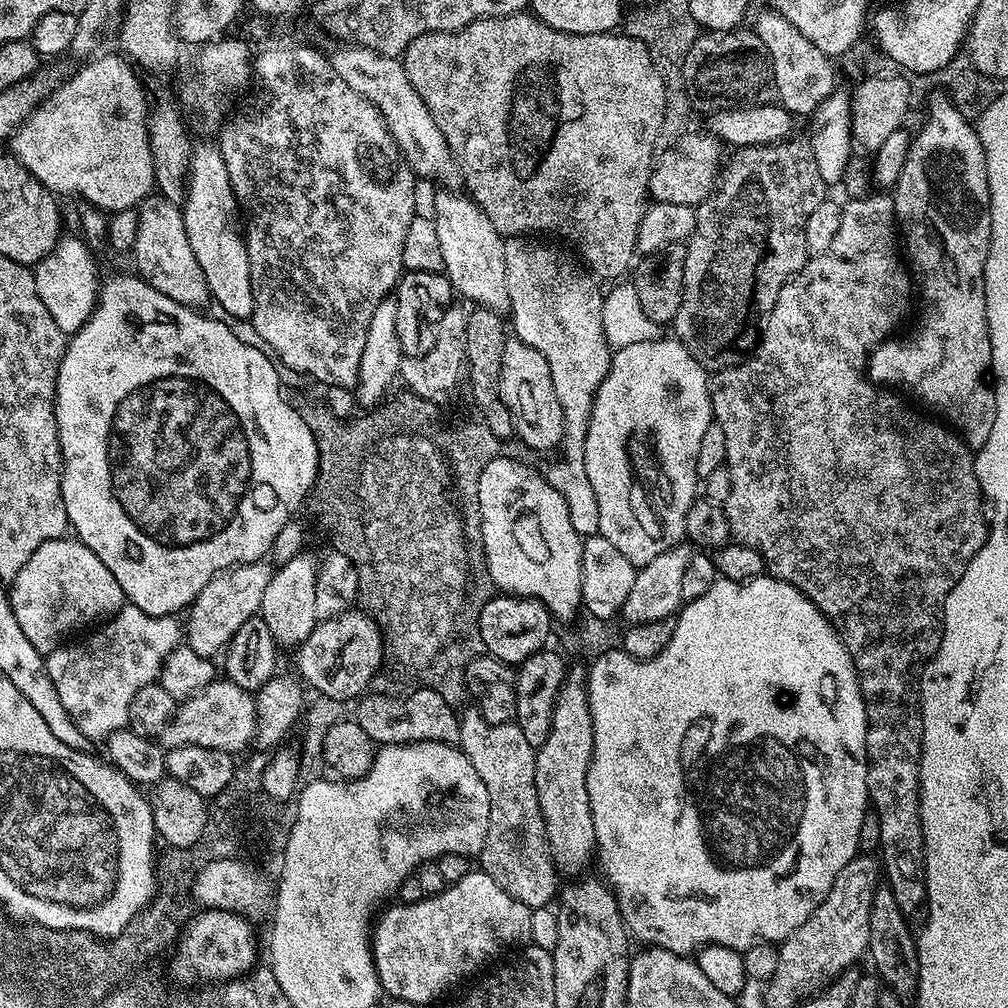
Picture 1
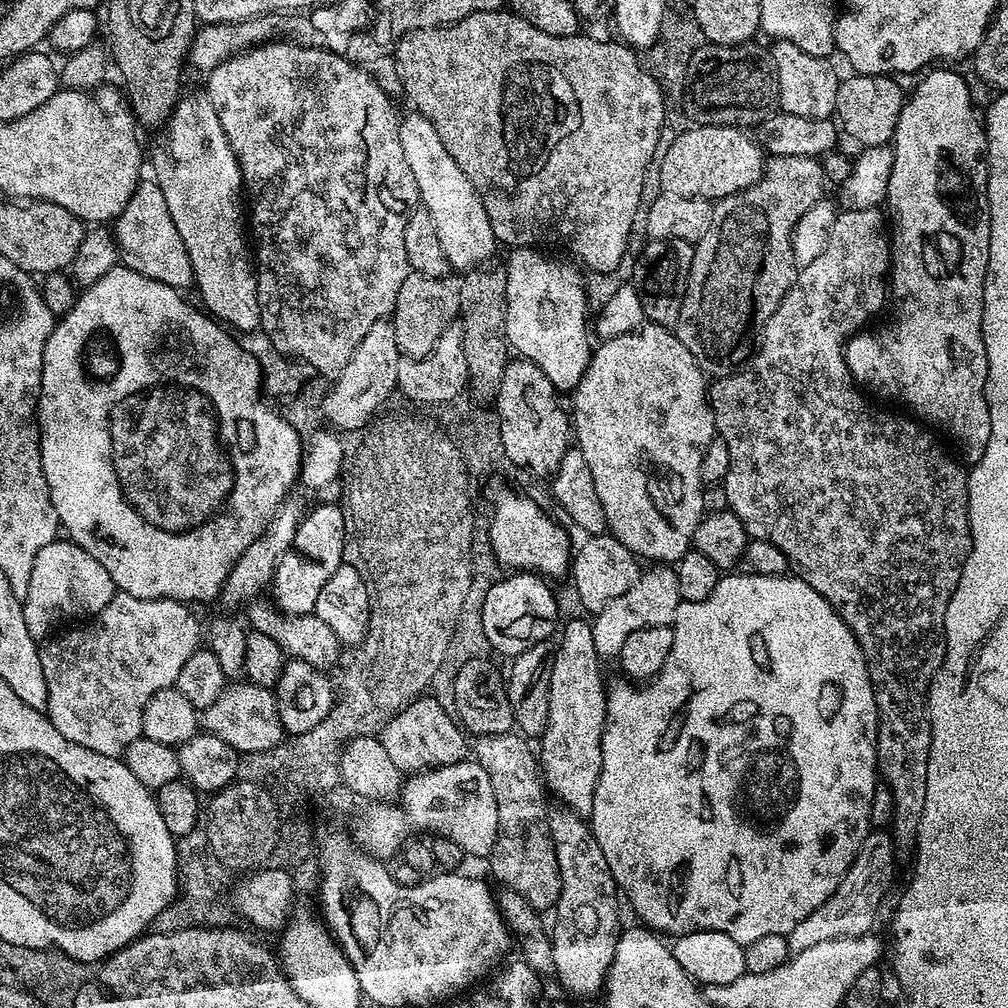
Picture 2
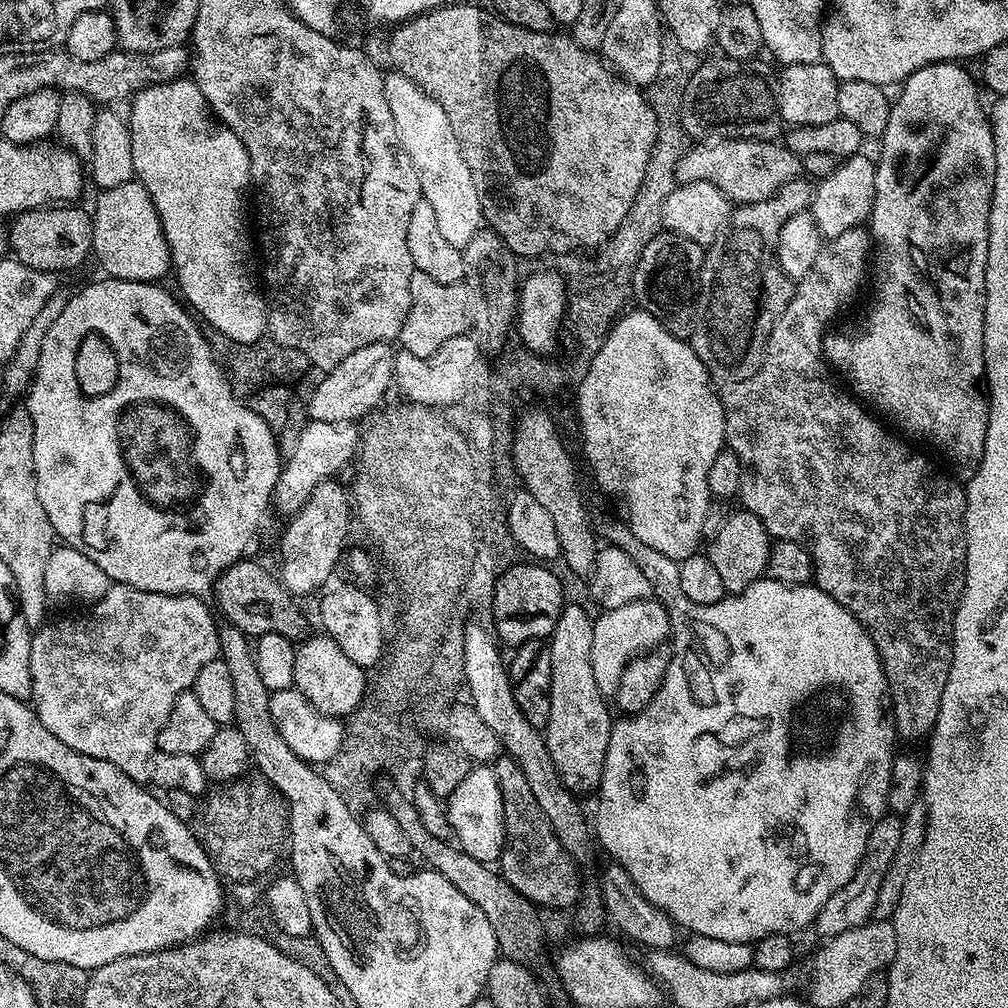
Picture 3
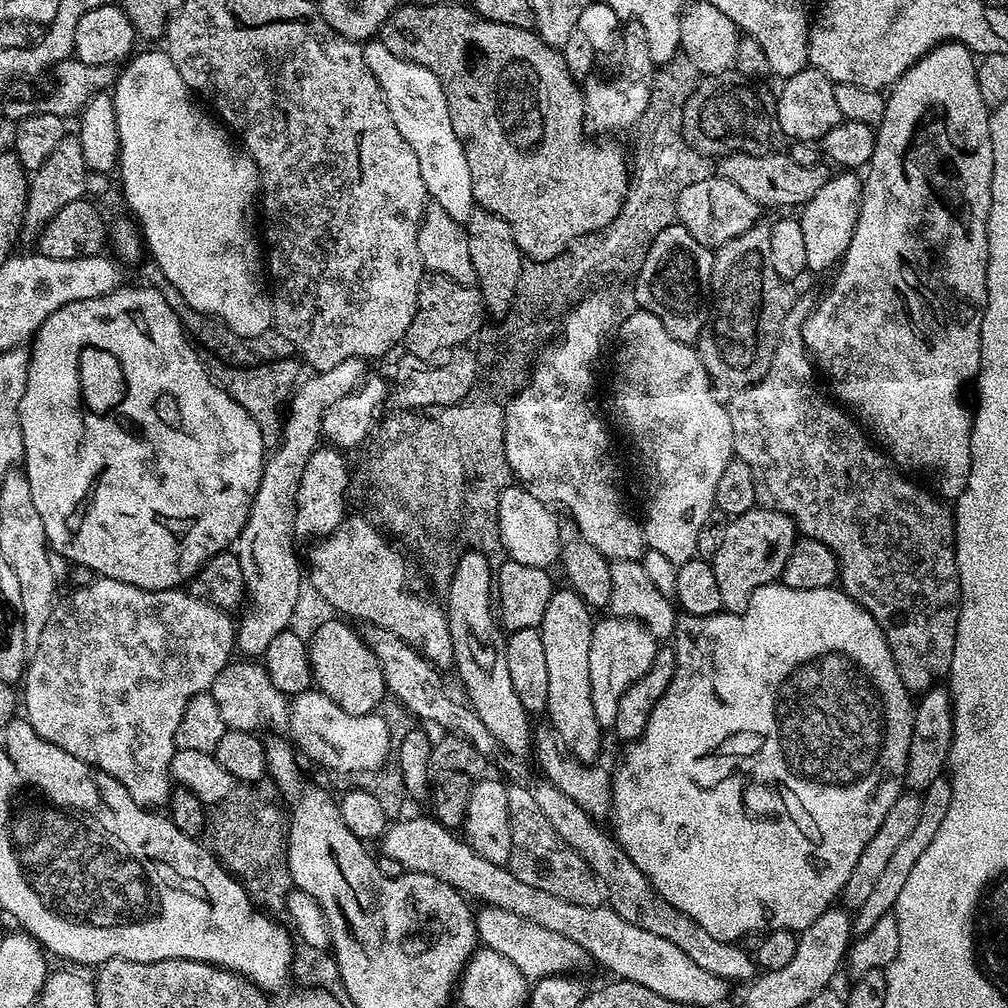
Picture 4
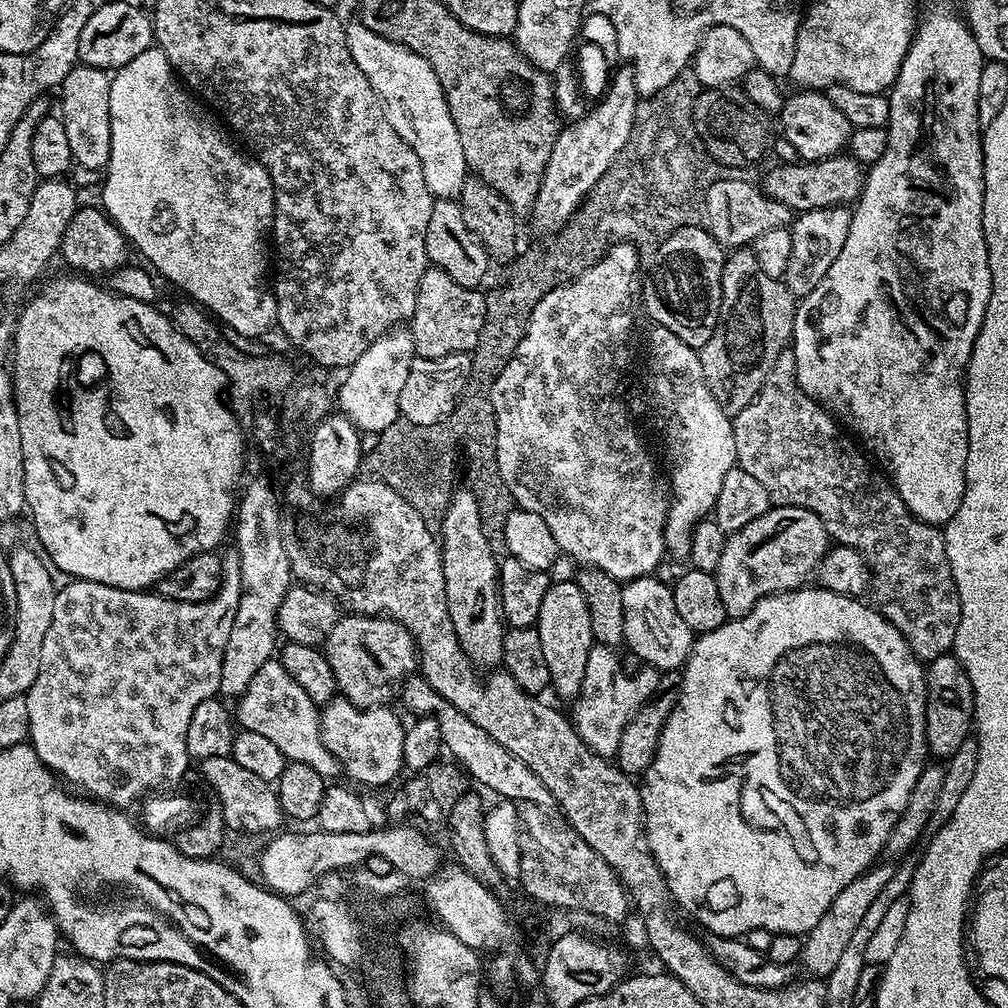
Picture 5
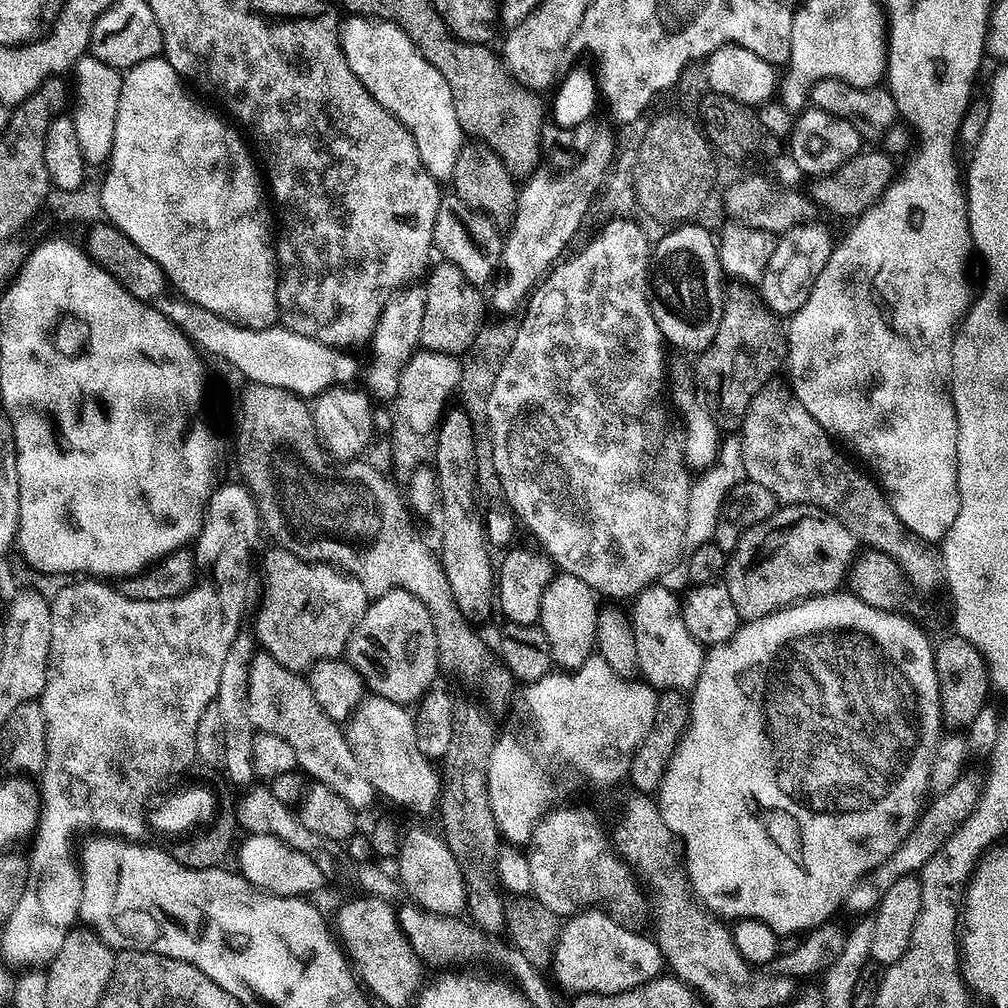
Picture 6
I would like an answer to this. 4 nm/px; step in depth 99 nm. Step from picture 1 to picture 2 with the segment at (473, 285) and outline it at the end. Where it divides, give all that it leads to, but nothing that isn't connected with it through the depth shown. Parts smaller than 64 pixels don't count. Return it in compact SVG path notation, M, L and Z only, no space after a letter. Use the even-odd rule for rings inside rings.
M409 111L409 116L406 115L400 122L400 137L402 138L402 154L406 154L406 162L410 166L410 171L414 173L414 182L418 182L418 190L420 191L420 204L426 210L430 210L430 218L434 218L434 227L438 229L438 242L442 242L442 250L446 250L446 258L448 259L449 269L460 271L460 274L467 273L469 270L476 270L481 267L498 249L498 241L494 230L490 230L490 218L486 214L486 210L482 206L482 198L474 190L474 186L470 182L470 178L466 178L466 174L462 174L462 166L458 166L458 162L454 162L454 158L450 158L450 150L446 150L446 146L442 144L442 138L438 136L438 130L430 123L428 119L421 116L419 112Z

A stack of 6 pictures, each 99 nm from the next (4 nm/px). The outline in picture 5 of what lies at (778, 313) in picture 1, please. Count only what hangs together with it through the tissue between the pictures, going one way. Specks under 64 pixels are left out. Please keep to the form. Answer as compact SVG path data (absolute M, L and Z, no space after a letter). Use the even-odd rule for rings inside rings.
M792 351L778 354L778 362L774 362L770 374L766 374L762 390L758 390L753 400L732 417L732 429L737 465L766 486L766 494L773 505L798 506L818 514L822 526L836 544L850 546L863 558L870 573L870 596L876 599L875 607L897 628L902 638L906 638L917 660L927 662L949 655L960 621L960 595L946 558L943 531L937 525L919 520L896 491L872 492L869 457L864 457L847 440L847 435L840 436L841 425L832 413L814 403L800 389Z

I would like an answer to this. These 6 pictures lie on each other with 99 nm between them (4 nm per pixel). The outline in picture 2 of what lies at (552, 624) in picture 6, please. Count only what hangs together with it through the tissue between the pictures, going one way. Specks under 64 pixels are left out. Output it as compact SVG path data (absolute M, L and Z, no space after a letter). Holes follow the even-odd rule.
M586 619L572 620L563 625L559 633L554 651L554 666L550 670L550 714L546 722L546 730L538 740L538 763L542 769L542 779L547 791L557 796L559 803L571 812L585 818L591 817L594 806L594 790L598 782L598 774L602 770L602 734L606 722L606 679L600 673L602 658L594 646L594 630Z

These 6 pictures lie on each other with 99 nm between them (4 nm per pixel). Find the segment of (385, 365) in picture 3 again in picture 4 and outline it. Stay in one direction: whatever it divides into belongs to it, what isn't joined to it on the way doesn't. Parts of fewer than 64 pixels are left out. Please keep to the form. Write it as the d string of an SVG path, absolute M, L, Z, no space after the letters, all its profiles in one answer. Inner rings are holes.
M347 359L331 370L319 372L293 392L284 418L282 443L265 461L264 473L252 499L246 526L240 531L240 538L234 545L244 575L246 593L244 617L235 625L234 648L237 653L241 652L241 657L263 657L266 646L270 646L275 636L291 625L288 623L300 600L300 580L302 584L302 560L296 557L297 541L294 539L298 482L310 454L319 447L321 422L326 410L364 383L368 374L366 368L367 363L363 360Z

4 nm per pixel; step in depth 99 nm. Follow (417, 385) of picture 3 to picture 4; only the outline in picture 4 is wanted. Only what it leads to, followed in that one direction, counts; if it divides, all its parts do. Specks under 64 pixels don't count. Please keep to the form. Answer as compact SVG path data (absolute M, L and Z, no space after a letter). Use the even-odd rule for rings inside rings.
M461 346L459 348L450 348L446 352L439 352L438 354L434 354L433 356L427 356L426 359L418 358L417 356L409 356L407 354L401 355L402 358L396 364L396 384L394 380L394 388L400 391L400 400L405 409L408 410L435 410L437 408L449 408L452 404L458 403L460 400L466 397L467 391L475 385L478 379L478 373L476 370L476 353L473 351L471 347Z

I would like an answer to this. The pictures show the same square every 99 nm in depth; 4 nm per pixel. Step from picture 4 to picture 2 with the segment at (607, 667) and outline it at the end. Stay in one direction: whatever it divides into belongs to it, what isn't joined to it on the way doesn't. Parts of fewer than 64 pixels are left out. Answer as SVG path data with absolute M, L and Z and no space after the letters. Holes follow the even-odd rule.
M652 566L649 568L652 568L649 572L648 569L641 571L634 586L630 586L630 590L622 594L622 598L614 598L610 606L595 613L591 626L594 630L594 646L601 658L619 657L626 638L630 638L634 630L642 630L646 626L675 625L678 606L682 602L675 567Z

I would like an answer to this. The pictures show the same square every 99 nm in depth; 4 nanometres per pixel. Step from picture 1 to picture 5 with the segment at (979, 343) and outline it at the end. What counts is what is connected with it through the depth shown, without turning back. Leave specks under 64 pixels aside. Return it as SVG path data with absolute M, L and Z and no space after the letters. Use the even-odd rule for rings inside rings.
M932 8L928 13L919 17L916 25L916 35L912 37L912 45L908 48L906 58L900 67L900 73L890 89L888 96L888 105L890 106L890 114L888 115L887 129L888 141L886 142L886 150L882 154L882 158L878 158L878 162L871 165L867 169L864 177L864 186L860 189L858 199L855 201L854 207L851 209L852 221L850 222L850 234L846 234L846 246L842 246L842 251L838 253L838 258L834 258L830 270L826 270L826 278L822 278L822 282L818 282L818 286L814 286L814 290L810 290L808 296L803 297L796 305L796 317L794 318L794 330L792 331L792 338L790 341L790 351L794 354L794 362L796 363L796 381L798 386L814 403L821 404L827 412L832 413L833 417L849 433L857 432L864 440L869 440L870 443L876 444L872 448L871 455L881 460L882 463L888 467L888 472L892 475L891 487L902 498L902 502L919 520L927 524L934 524L943 526L947 524L950 518L954 518L954 514L958 514L958 506L962 506L962 494L966 486L966 478L964 471L966 470L966 454L968 453L968 419L966 418L966 406L964 405L964 385L962 383L970 362L970 354L974 342L978 338L978 330L984 321L986 314L986 306L990 302L990 294L992 293L992 279L990 278L990 262L988 261L988 247L986 246L986 238L984 237L984 227L982 226L982 202L984 201L984 142L981 136L982 125L978 122L978 82L982 82L982 70L985 66L985 58L982 50L978 50L978 42L972 37L972 32L969 30L967 23L959 15L956 16L948 8Z

